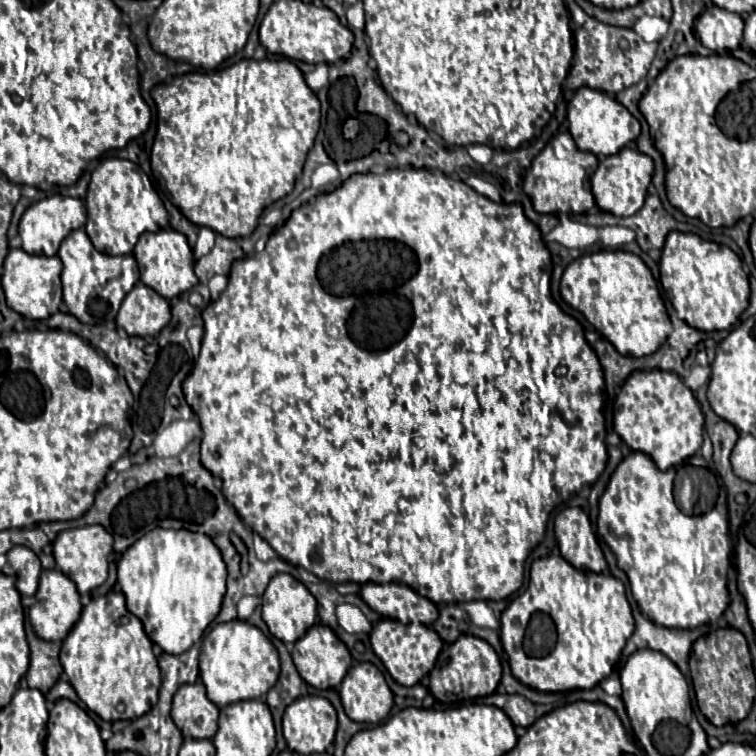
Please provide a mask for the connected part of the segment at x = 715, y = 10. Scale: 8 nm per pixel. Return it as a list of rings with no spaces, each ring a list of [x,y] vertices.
[[[719,6],[707,8],[695,24],[701,44],[713,52],[735,50],[743,40],[743,18]]]

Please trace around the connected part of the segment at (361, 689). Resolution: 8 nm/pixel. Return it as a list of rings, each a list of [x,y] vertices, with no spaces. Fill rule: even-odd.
[[[361,662],[349,668],[339,694],[345,714],[355,722],[377,724],[387,718],[393,706],[393,692],[371,662]]]

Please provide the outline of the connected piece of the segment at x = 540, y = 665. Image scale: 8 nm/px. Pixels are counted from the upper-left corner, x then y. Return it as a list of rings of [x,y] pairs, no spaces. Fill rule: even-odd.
[[[545,556],[531,564],[527,590],[501,614],[501,642],[509,656],[513,676],[521,684],[541,692],[563,692],[573,688],[589,690],[607,678],[619,662],[621,650],[635,628],[623,582],[611,574],[583,574],[561,556]]]

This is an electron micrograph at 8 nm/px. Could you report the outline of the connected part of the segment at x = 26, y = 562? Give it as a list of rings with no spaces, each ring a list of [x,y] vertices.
[[[13,546],[7,552],[7,564],[1,572],[15,580],[15,586],[23,596],[35,596],[41,574],[41,562],[29,548]]]

